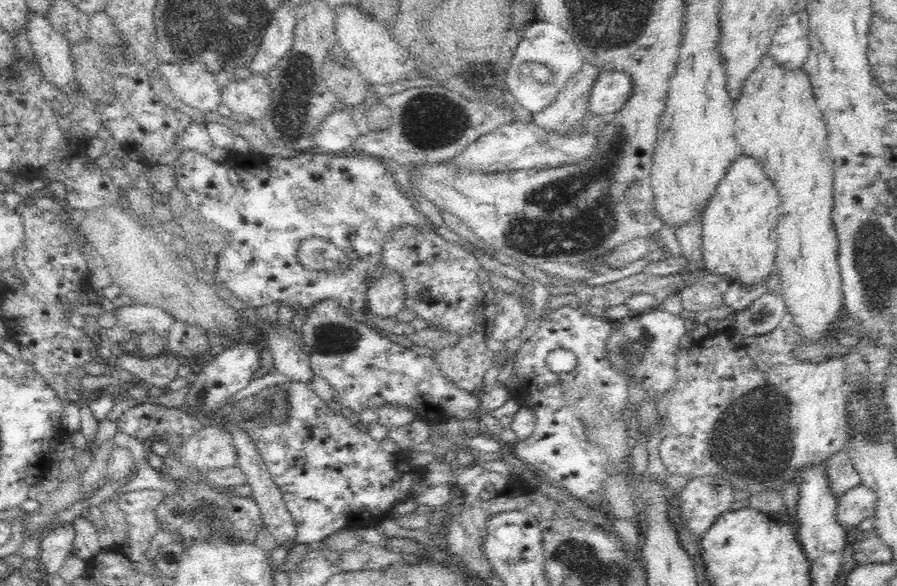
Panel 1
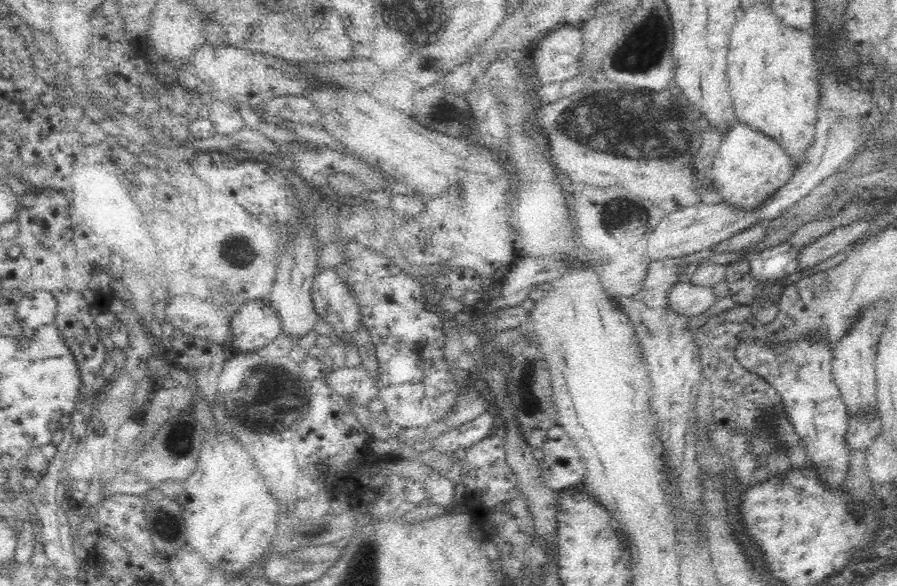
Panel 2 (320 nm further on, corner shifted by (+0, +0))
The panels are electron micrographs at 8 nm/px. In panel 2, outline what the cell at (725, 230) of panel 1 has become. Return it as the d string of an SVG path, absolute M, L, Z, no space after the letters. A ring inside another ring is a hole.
M736 122L724 136L720 152L716 152L710 173L714 188L712 198L730 203L736 209L756 208L790 180L792 168L792 158L774 138L764 136L742 122Z

